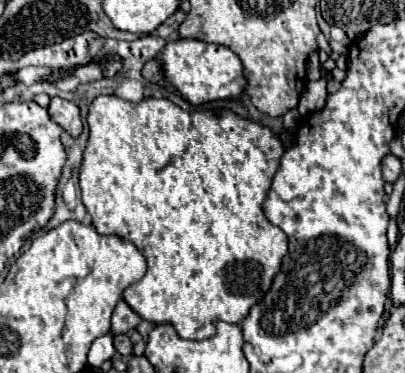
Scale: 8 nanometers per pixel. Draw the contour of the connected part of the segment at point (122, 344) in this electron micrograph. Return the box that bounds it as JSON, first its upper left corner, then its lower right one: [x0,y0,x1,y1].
[114,335,132,357]

